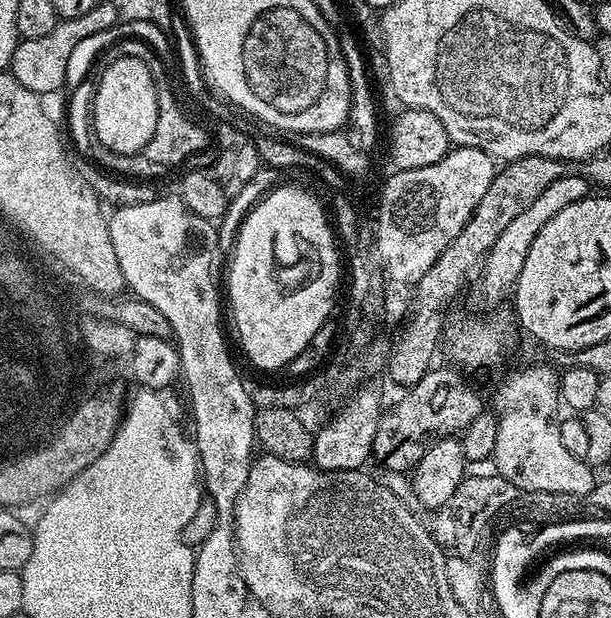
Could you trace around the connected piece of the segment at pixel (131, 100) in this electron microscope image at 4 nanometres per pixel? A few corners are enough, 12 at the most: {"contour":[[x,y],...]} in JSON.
{"contour":[[115,56],[97,78],[98,144],[143,152],[158,100],[140,59]]}

